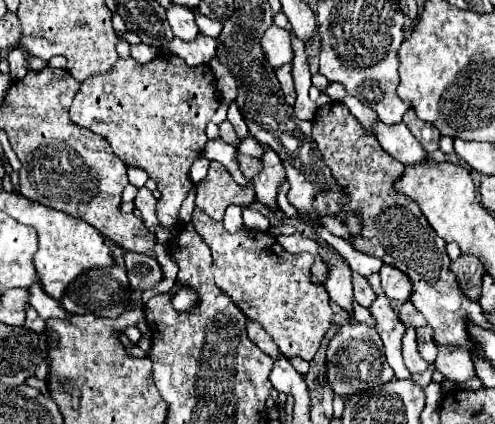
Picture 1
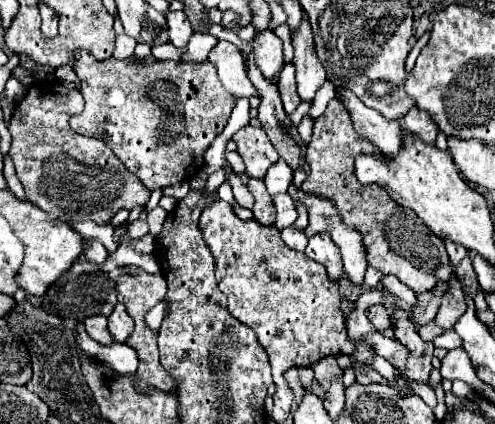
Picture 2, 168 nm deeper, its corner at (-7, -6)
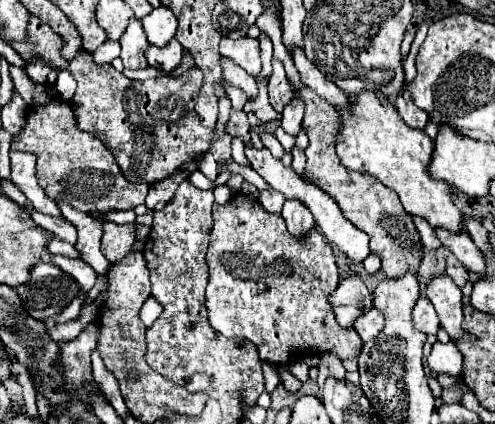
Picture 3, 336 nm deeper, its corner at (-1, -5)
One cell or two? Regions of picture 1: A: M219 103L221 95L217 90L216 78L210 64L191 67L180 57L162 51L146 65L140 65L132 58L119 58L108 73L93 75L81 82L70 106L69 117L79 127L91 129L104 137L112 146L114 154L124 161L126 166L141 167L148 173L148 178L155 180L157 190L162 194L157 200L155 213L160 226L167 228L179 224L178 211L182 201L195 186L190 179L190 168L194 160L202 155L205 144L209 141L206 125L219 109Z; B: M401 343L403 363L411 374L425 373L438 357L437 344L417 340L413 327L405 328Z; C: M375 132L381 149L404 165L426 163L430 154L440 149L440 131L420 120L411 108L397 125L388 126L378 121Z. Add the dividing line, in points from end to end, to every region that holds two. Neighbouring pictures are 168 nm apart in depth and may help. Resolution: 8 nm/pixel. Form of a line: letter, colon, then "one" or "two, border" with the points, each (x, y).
A: one
B: two, border (417, 340), (419, 354), (431, 363)
C: two, border (403, 121), (416, 139), (428, 156)

